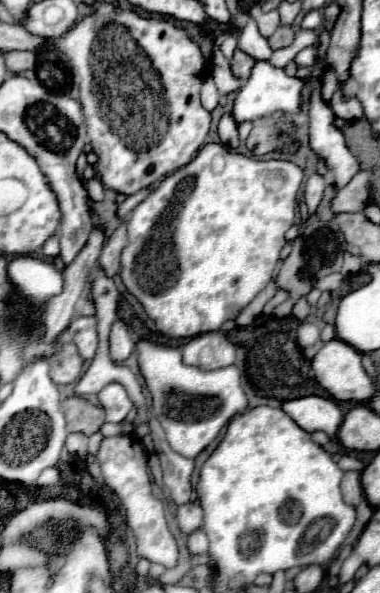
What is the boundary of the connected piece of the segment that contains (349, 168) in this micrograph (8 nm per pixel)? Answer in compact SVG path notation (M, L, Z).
M312 69L314 91L310 99L310 149L326 163L334 173L334 187L342 189L360 171L358 159L344 143L344 135L334 127L334 111L320 99L320 75L322 69Z

